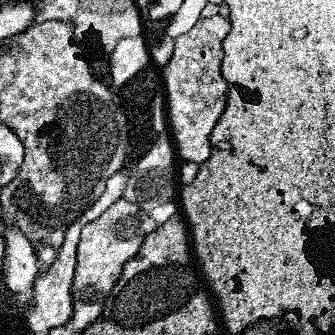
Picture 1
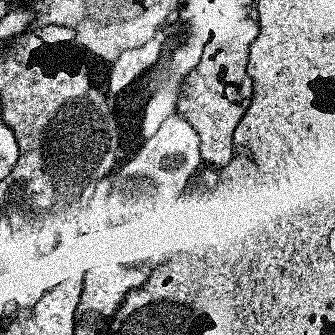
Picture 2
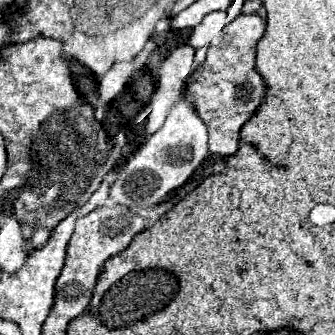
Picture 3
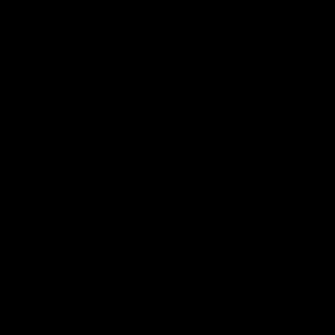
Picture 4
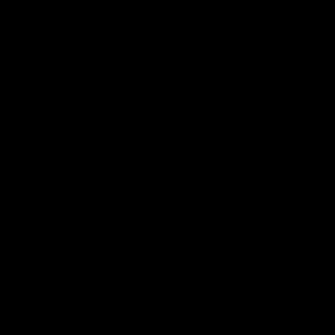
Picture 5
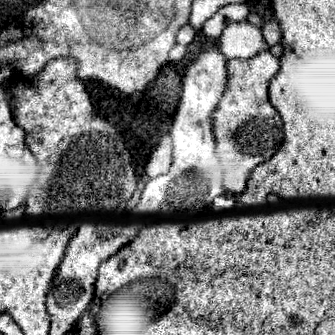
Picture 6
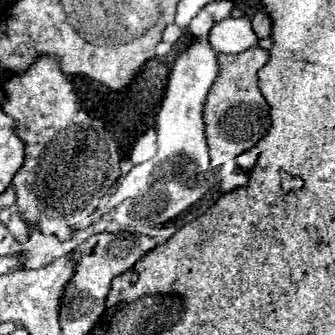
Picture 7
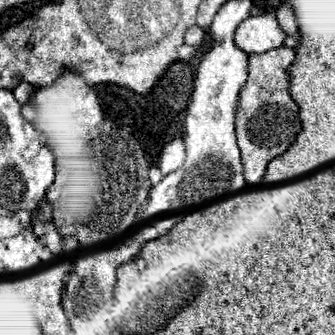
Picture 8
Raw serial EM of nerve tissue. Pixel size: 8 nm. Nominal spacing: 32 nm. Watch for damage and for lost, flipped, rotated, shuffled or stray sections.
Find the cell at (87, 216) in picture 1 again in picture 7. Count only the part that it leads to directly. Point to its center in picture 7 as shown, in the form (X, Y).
(31, 298)

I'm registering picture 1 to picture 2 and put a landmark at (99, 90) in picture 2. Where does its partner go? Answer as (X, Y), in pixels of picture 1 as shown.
(102, 84)

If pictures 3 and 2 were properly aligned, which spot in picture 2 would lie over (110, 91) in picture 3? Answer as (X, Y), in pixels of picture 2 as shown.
(121, 80)

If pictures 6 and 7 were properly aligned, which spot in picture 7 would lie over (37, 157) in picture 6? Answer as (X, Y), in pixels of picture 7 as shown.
(23, 143)

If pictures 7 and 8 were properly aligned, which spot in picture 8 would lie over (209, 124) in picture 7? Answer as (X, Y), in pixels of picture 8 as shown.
(238, 131)

